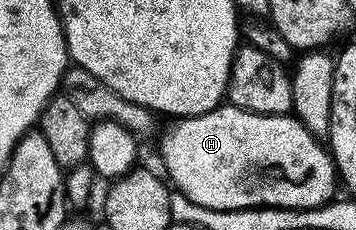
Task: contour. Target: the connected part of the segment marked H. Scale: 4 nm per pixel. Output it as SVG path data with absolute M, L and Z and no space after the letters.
M221 104L197 118L181 118L171 124L172 130L166 131L160 142L167 181L202 208L255 210L257 206L273 206L279 210L309 210L333 201L336 186L338 190L338 171L331 153L295 116L251 114L249 110Z

